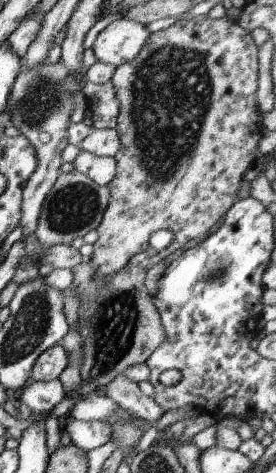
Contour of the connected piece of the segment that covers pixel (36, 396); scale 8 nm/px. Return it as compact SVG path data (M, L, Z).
M58 379L46 382L33 382L23 388L18 403L25 403L31 415L47 415L56 403L64 397L61 383Z

